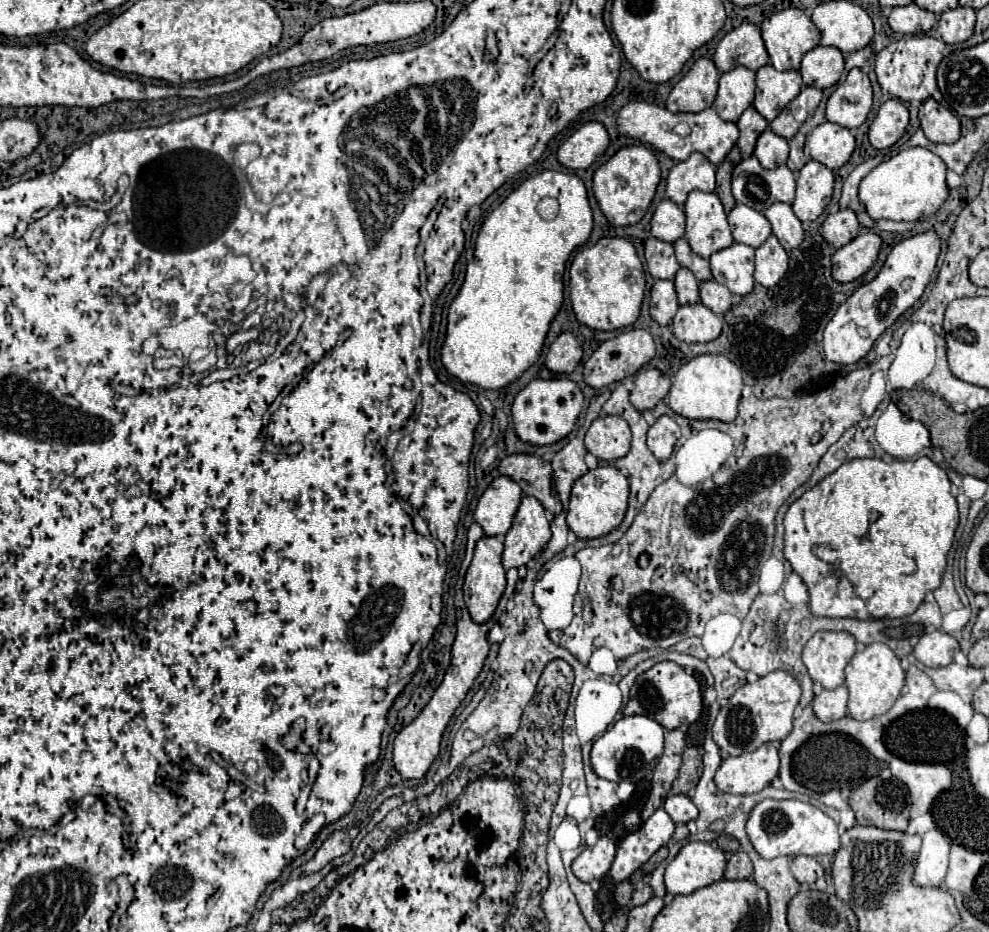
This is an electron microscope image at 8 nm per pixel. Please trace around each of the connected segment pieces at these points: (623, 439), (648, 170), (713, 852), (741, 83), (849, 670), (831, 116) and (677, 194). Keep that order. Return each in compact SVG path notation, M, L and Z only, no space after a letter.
M601 416L587 430L585 446L599 460L623 458L631 446L629 424L621 416Z
M623 146L607 164L603 164L593 176L593 194L613 226L637 224L649 210L657 184L661 180L659 162L645 146Z
M689 842L665 870L667 892L673 896L687 896L703 886L719 882L725 864L727 856L723 850L707 842Z
M743 66L721 74L719 92L713 102L715 112L727 120L737 122L739 116L753 104L755 96L755 72Z
M883 642L869 644L863 652L857 652L847 664L845 676L847 676L845 684L849 688L849 716L855 720L871 720L875 716L885 714L895 704L905 684L905 672L901 668L899 658Z
M861 68L849 70L843 84L827 100L827 120L845 128L857 128L867 120L873 104L869 76Z
M693 152L685 162L675 164L667 178L667 196L679 206L693 190L715 192L715 166L701 152Z

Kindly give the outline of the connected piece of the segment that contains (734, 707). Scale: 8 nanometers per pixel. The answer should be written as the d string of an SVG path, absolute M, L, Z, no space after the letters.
M783 670L769 672L767 676L761 676L757 682L741 686L727 700L727 704L721 708L713 724L713 740L729 756L753 752L761 744L771 740L783 740L791 732L793 712L799 704L799 698L801 698L799 682L789 672Z

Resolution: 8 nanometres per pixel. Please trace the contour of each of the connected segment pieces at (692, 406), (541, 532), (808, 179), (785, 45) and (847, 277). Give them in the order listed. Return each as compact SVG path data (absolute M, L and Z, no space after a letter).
M701 354L689 360L673 378L669 390L669 408L689 420L721 420L733 422L737 416L737 404L743 390L741 370L721 354Z
M523 496L513 526L505 536L503 550L505 570L527 564L535 554L539 554L547 546L549 540L551 530L545 518L545 508L537 498Z
M807 162L797 178L797 198L793 212L801 222L813 222L823 214L833 196L833 170L821 162Z
M789 8L769 16L761 24L761 32L771 66L777 70L799 68L801 58L819 44L819 30L799 8Z
M863 228L859 236L847 246L839 248L833 256L833 280L851 282L863 276L877 260L883 240L873 230Z

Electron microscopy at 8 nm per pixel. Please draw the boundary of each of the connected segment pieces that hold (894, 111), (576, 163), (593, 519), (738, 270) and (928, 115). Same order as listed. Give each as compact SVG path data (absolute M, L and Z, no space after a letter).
M887 100L881 104L873 124L869 126L869 142L873 148L883 150L893 146L905 132L909 124L909 110L901 100Z
M587 122L577 132L573 132L557 152L557 160L571 168L589 168L597 162L609 146L609 134L601 122Z
M599 466L595 470L589 470L573 484L567 524L577 534L577 538L583 538L583 540L605 536L623 522L627 512L627 498L629 498L629 482L617 468Z
M731 244L715 252L711 260L713 280L727 286L733 294L747 296L753 290L753 256L755 250L745 244Z
M929 98L921 104L919 120L921 120L921 128L923 128L925 136L931 142L951 144L951 142L957 142L961 136L959 118L951 110L947 110L939 102L935 102L933 98Z

